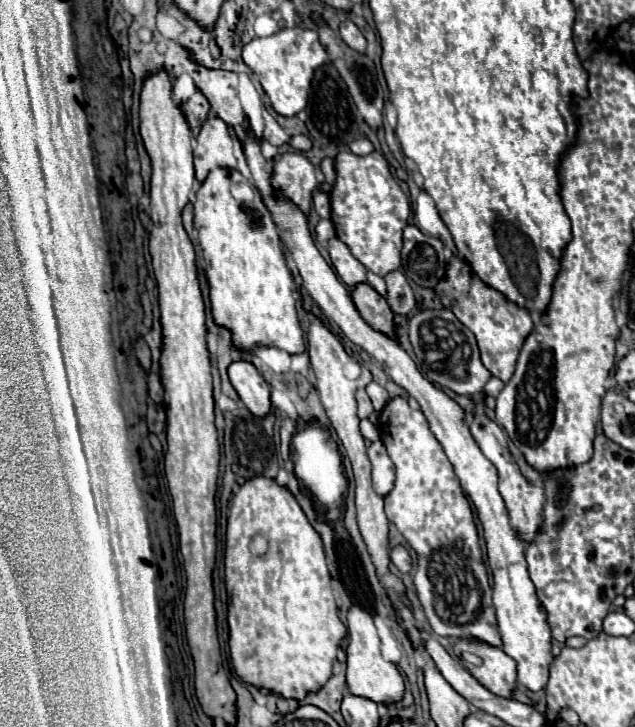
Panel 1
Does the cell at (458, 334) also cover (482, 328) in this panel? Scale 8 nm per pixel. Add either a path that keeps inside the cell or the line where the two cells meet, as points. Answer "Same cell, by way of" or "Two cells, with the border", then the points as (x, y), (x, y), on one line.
Two cells, with the border (444, 308), (451, 309), (452, 313), (462, 322), (462, 325), (475, 335), (480, 359), (484, 367), (493, 376)

